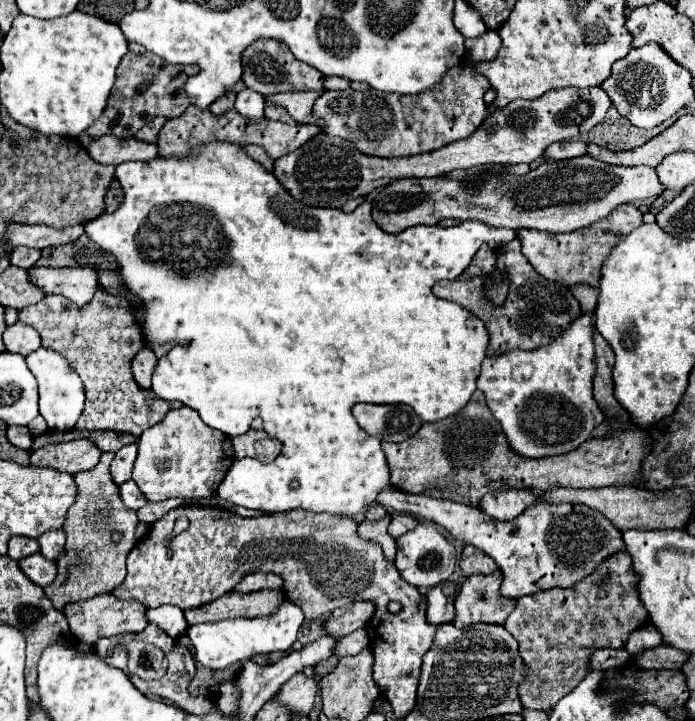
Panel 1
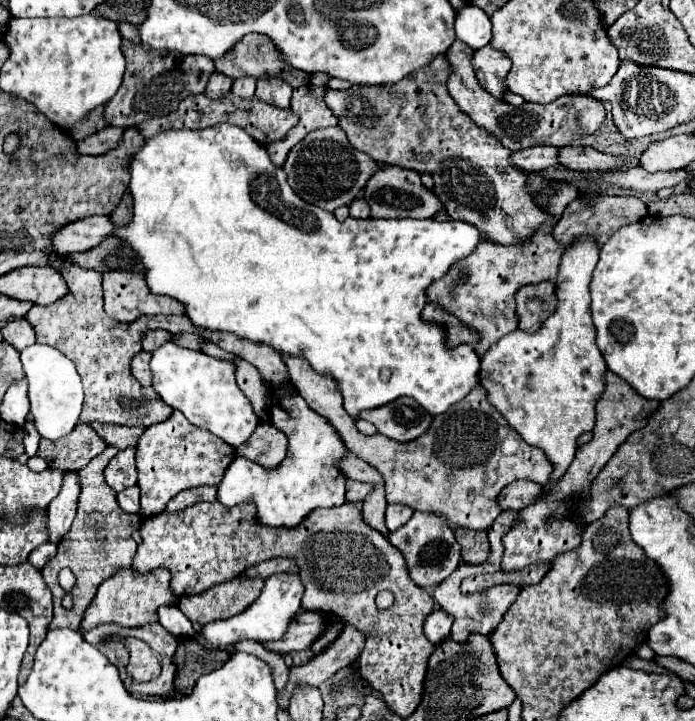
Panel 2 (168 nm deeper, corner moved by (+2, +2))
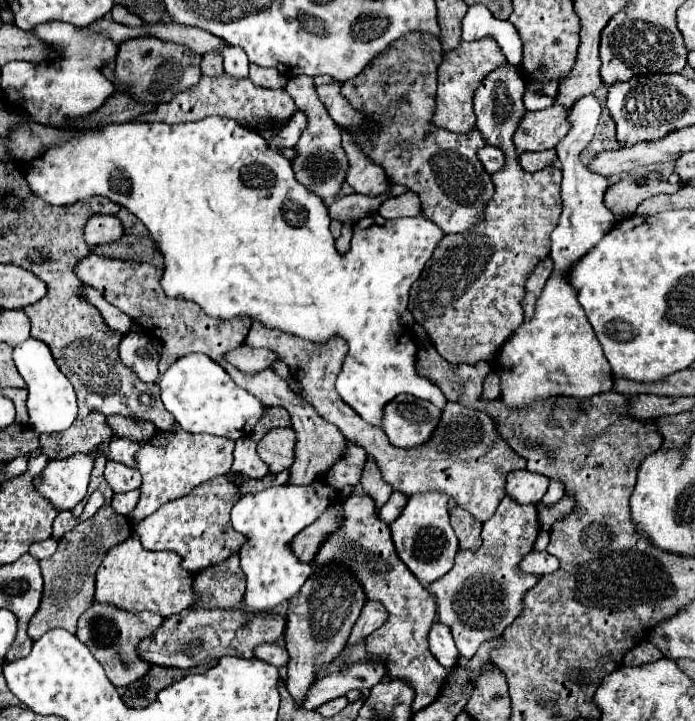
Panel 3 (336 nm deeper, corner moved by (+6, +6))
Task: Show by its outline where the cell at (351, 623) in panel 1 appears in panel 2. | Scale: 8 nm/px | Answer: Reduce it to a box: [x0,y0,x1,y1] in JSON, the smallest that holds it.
[264,611,332,655]

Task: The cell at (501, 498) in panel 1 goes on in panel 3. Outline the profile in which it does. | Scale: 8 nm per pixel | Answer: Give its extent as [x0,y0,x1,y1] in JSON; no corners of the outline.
[506,469,550,503]

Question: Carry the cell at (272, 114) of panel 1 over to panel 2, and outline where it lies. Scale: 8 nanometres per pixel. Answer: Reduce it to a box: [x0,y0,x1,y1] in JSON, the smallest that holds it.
[256,79,292,109]

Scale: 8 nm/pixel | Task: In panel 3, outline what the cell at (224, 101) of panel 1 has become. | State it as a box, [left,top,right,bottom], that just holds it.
[202,51,224,77]

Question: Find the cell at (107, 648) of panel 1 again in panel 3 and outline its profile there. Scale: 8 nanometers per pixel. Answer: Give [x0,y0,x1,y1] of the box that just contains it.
[76,601,162,687]

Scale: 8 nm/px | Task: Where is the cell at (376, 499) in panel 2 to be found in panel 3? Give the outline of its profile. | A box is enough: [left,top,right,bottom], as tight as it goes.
[360,455,394,509]

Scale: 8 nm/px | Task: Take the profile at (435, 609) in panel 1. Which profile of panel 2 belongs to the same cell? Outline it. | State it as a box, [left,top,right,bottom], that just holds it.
[424,609,452,645]

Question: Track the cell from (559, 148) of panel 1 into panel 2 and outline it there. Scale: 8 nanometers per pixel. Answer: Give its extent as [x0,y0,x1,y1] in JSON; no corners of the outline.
[512,145,560,173]

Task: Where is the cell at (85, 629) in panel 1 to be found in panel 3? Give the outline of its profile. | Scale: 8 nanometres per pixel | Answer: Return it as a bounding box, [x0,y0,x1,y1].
[96,531,198,617]

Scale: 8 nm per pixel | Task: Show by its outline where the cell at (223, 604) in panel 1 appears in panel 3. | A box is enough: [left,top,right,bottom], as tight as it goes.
[194,553,246,609]

